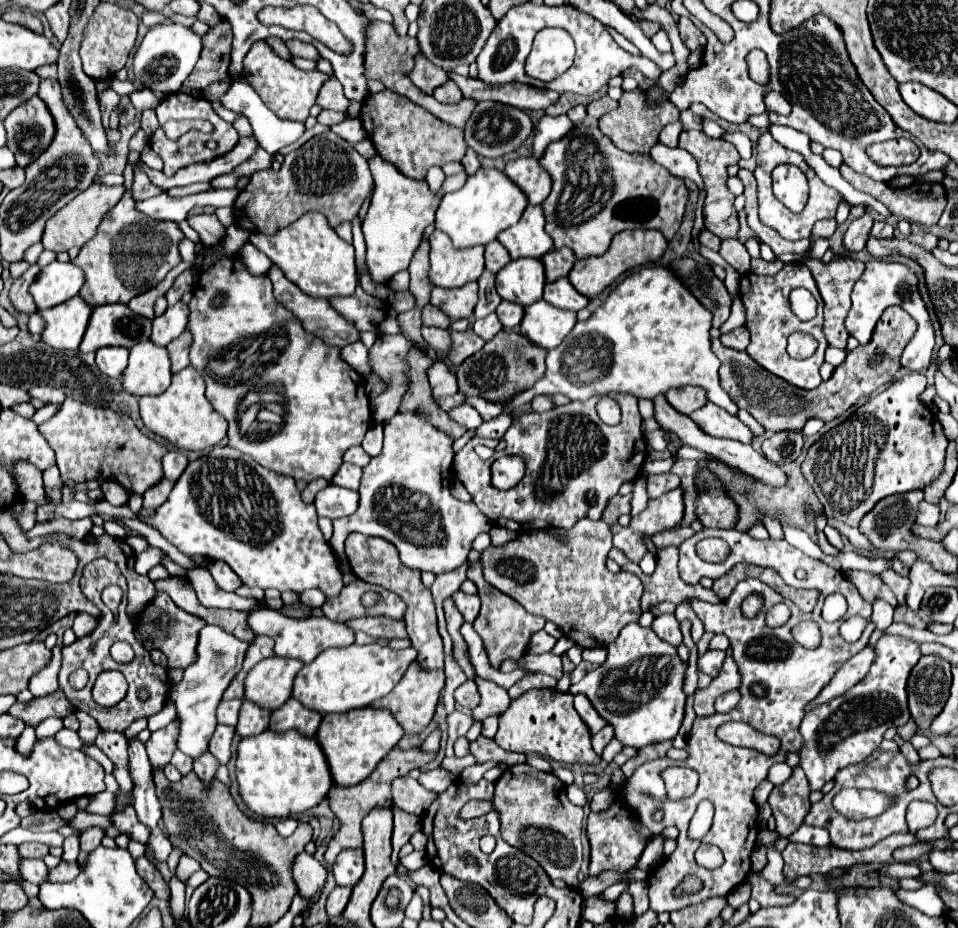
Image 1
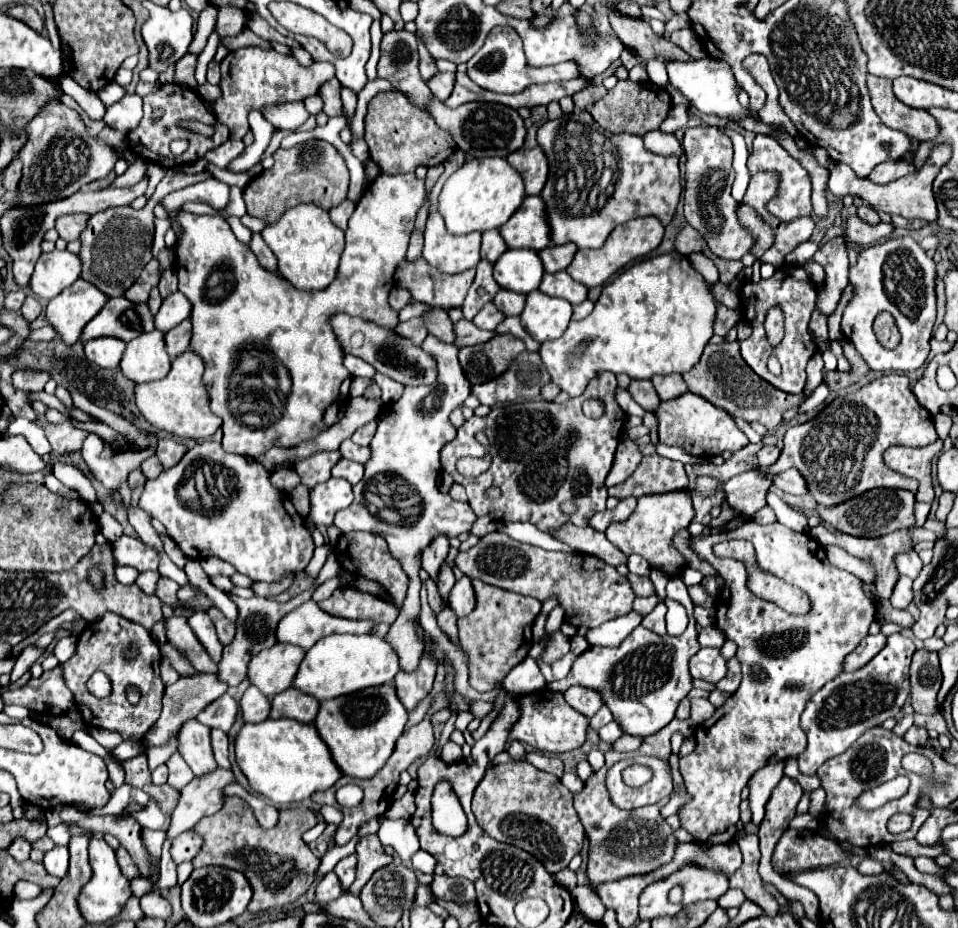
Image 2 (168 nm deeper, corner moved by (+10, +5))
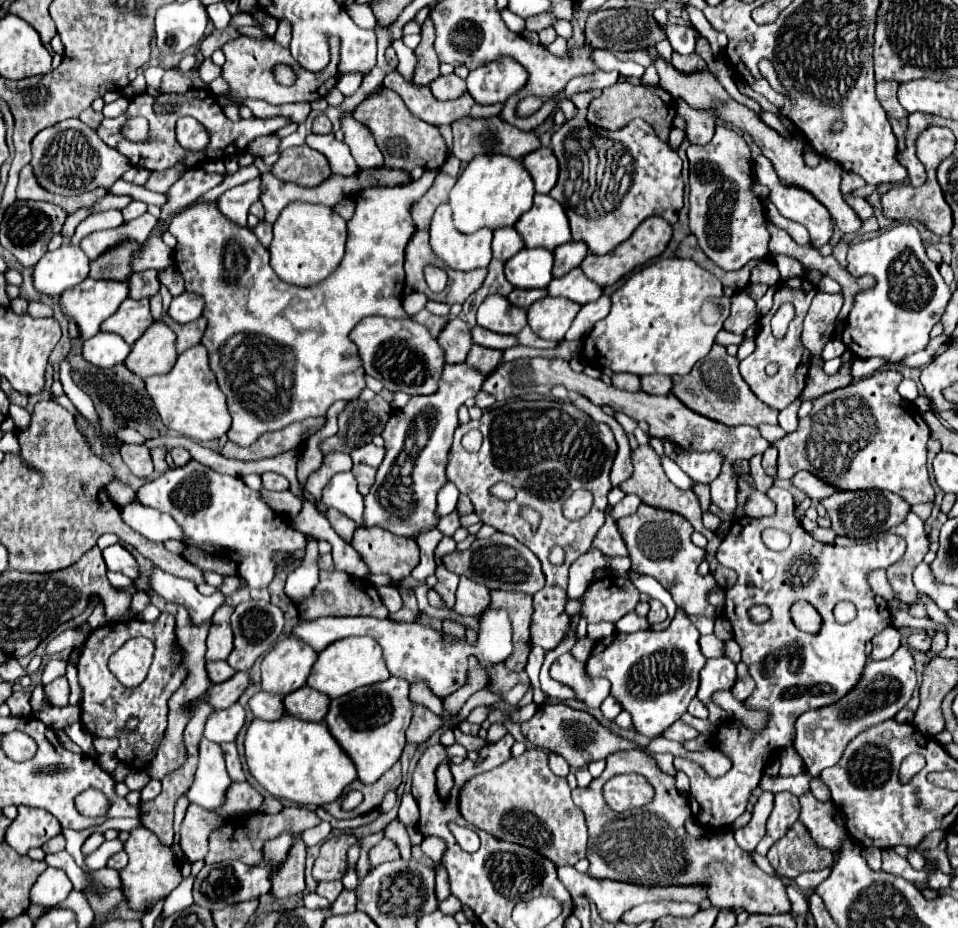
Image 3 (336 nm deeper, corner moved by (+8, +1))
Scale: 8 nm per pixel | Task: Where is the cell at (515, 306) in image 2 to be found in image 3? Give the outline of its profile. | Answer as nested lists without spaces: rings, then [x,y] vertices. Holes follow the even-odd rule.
[[[512,289],[512,293],[508,295],[510,303],[516,303],[518,307],[530,307],[534,301],[542,299],[548,295],[548,289]]]

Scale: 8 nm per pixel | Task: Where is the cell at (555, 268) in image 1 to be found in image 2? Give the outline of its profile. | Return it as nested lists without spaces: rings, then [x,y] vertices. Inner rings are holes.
[[[568,243],[568,245],[546,247],[546,249],[538,251],[538,255],[540,255],[542,263],[544,263],[546,273],[558,273],[558,271],[562,271],[562,269],[566,269],[570,265],[576,251],[578,251],[578,247]]]

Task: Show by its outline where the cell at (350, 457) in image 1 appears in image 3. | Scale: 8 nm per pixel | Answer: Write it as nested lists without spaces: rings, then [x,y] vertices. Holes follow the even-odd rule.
[[[366,445],[366,447],[358,447],[354,453],[352,453],[352,461],[354,463],[366,463],[370,467],[378,467],[382,463],[386,455],[386,449],[384,447],[376,447],[376,445]]]

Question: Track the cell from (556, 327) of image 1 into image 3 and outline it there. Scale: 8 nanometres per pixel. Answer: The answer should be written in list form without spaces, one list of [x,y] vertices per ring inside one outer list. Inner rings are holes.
[[[564,297],[538,299],[528,309],[528,325],[546,341],[562,341],[580,307],[580,303]]]

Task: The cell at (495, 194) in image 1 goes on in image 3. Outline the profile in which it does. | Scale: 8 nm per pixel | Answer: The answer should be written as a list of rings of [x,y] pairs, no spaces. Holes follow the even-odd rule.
[[[478,155],[472,159],[462,175],[458,177],[454,189],[450,191],[450,205],[454,211],[454,225],[462,233],[474,233],[482,227],[508,227],[520,219],[532,207],[534,181],[522,161],[508,155]]]

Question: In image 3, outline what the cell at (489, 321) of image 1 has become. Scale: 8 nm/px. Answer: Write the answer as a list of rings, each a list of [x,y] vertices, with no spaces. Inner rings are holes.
[[[488,295],[488,299],[478,307],[476,321],[480,327],[502,335],[516,335],[526,325],[526,309],[516,307],[504,295]]]

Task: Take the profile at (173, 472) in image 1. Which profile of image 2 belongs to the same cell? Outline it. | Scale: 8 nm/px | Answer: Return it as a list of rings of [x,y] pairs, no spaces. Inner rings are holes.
[[[166,437],[156,443],[156,457],[160,459],[164,469],[170,469],[172,465],[176,465],[184,457],[184,453],[186,453],[186,447],[176,439]]]

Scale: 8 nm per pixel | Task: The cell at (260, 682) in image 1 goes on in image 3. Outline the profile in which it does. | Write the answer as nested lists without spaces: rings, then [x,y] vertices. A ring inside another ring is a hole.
[[[286,637],[262,661],[262,689],[288,695],[302,687],[316,663],[318,653],[298,637]]]

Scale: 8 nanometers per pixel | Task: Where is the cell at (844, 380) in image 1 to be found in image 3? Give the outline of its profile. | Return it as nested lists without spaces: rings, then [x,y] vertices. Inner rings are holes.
[[[714,345],[706,359],[698,361],[694,369],[680,377],[672,377],[672,393],[694,413],[704,415],[708,419],[718,419],[718,423],[724,423],[728,427],[734,425],[752,425],[758,427],[760,423],[776,423],[778,411],[772,407],[766,407],[764,403],[758,403],[758,397],[750,393],[746,387],[746,381],[738,373],[738,359],[730,357],[726,353],[726,347]]]

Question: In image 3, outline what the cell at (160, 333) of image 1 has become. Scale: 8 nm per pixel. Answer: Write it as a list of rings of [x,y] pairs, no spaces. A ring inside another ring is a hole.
[[[182,293],[178,297],[172,299],[170,303],[170,317],[178,323],[188,323],[188,321],[194,321],[202,315],[204,311],[204,299],[198,295],[198,293]]]

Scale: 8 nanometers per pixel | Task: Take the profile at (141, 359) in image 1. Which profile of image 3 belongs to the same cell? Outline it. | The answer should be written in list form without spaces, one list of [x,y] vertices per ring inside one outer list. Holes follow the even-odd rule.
[[[154,321],[142,339],[132,345],[126,357],[126,367],[140,375],[142,379],[150,375],[168,373],[176,363],[176,333],[162,321]]]

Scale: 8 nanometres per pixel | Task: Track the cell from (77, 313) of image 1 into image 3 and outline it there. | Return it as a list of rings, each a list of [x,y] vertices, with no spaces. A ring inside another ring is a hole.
[[[84,279],[78,287],[64,291],[60,305],[64,315],[76,321],[82,339],[90,339],[100,331],[102,321],[116,313],[116,307],[128,297],[128,281],[96,281]]]

